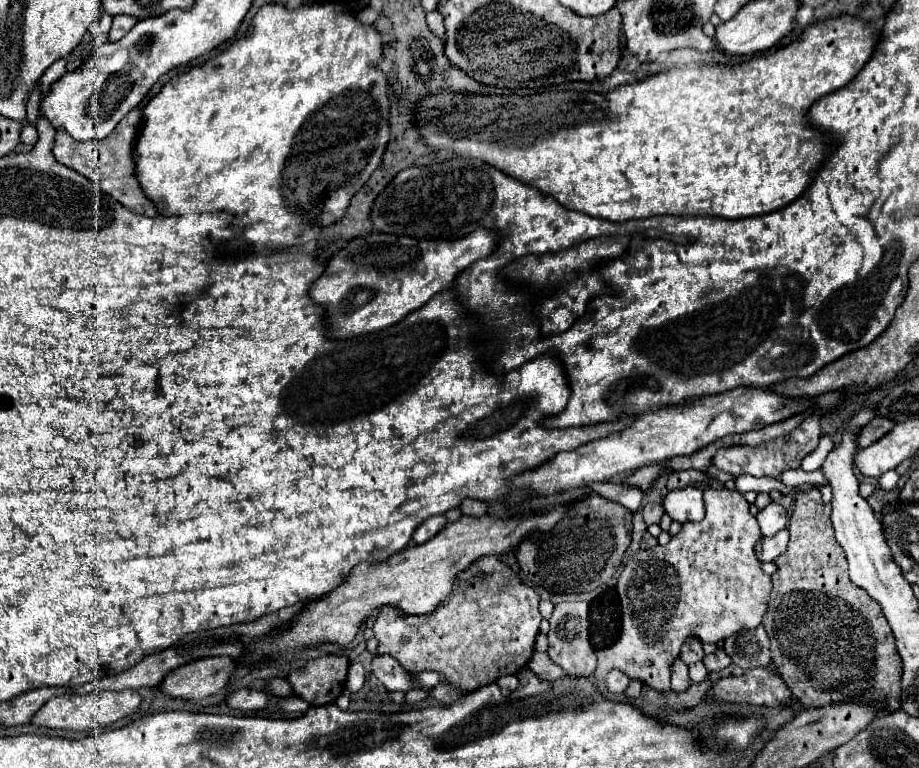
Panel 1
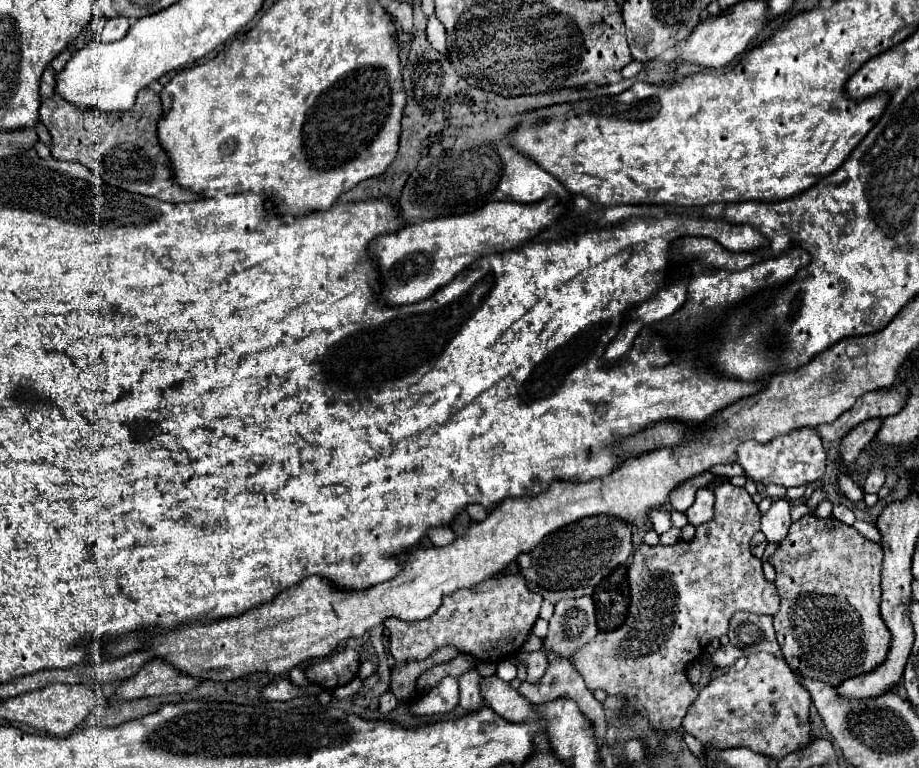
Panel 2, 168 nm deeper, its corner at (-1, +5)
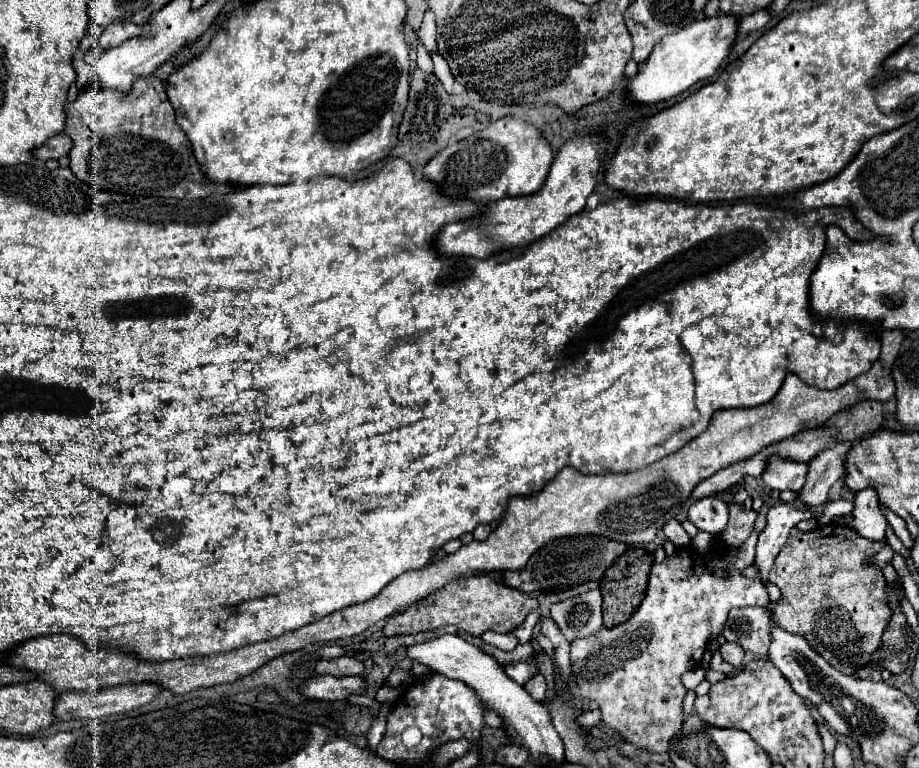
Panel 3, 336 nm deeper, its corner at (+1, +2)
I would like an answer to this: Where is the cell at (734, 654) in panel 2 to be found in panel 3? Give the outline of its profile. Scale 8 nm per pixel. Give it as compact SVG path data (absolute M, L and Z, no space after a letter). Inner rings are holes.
M725 642L721 648L719 648L719 652L721 652L721 656L723 656L723 660L727 660L731 666L741 666L741 662L743 662L743 656L745 656L745 650L739 646L739 644L735 644L735 642Z

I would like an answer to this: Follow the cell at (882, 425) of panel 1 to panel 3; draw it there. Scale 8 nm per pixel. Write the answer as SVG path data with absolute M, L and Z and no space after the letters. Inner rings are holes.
M851 442L831 444L815 460L809 460L809 472L803 488L797 492L799 502L807 506L821 506L827 502L829 488L843 476L845 456L851 448Z

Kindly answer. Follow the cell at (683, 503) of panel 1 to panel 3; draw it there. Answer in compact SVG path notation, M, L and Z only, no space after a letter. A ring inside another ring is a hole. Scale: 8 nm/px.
M707 496L697 500L689 508L689 520L703 532L721 534L729 522L729 506L717 496Z

